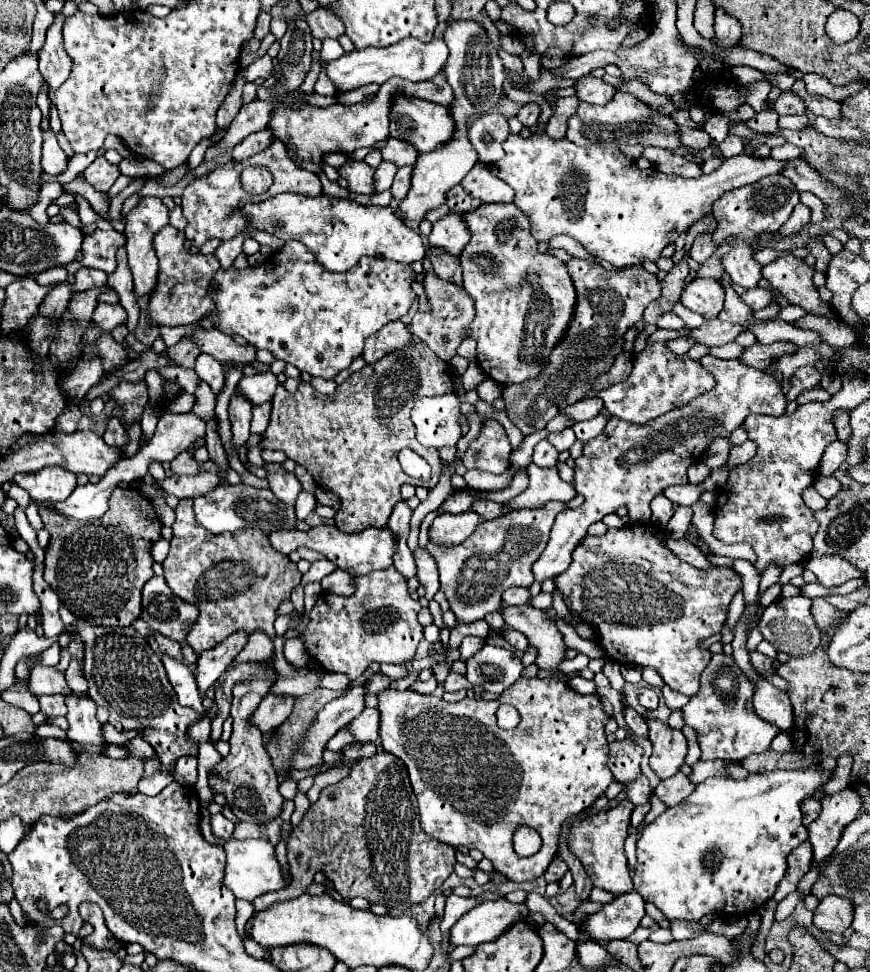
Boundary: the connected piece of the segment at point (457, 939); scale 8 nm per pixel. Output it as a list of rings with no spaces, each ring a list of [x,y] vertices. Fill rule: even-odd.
[[[505,897],[497,901],[485,901],[465,913],[449,931],[451,945],[469,945],[477,947],[485,941],[493,941],[505,925],[513,925],[517,917],[527,917],[529,911],[525,905],[513,905]]]

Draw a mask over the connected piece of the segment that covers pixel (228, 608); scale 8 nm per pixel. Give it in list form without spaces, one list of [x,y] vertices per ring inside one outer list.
[[[191,499],[179,501],[171,551],[163,561],[165,581],[171,591],[199,609],[199,617],[187,633],[185,643],[193,647],[195,653],[201,653],[213,649],[237,631],[245,631],[249,637],[257,629],[269,639],[275,639],[273,623],[277,609],[283,601],[289,601],[291,591],[301,581],[297,565],[269,545],[265,531],[243,529],[241,533],[209,533],[197,525],[191,505]]]

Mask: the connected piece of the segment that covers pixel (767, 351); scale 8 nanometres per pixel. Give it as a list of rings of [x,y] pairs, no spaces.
[[[781,341],[781,343],[771,343],[771,345],[755,343],[755,345],[747,347],[747,349],[741,353],[739,361],[741,361],[743,365],[747,365],[747,367],[753,367],[753,369],[759,369],[759,371],[761,371],[761,369],[769,367],[769,363],[771,363],[773,357],[781,357],[781,355],[787,355],[787,353],[795,353],[797,349],[799,349],[797,345],[785,343],[785,341]]]

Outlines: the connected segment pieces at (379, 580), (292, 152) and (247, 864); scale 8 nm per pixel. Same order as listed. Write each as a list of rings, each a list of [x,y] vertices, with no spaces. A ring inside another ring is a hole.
[[[391,565],[383,571],[373,571],[365,577],[355,577],[357,591],[351,597],[321,593],[313,611],[311,621],[307,625],[307,631],[303,635],[303,643],[313,659],[317,659],[325,671],[329,673],[343,673],[351,681],[359,679],[365,669],[369,669],[371,663],[393,663],[393,665],[405,665],[413,661],[417,653],[417,645],[423,639],[423,627],[417,619],[417,613],[421,609],[419,601],[411,597],[407,579]]]
[[[439,71],[433,79],[421,81],[421,83],[409,83],[405,79],[391,77],[385,81],[369,101],[361,101],[355,105],[329,105],[329,107],[315,107],[309,105],[309,109],[281,109],[277,117],[271,117],[269,129],[273,133],[273,139],[281,141],[287,147],[287,155],[295,165],[303,165],[303,159],[311,165],[321,165],[325,153],[343,153],[349,155],[361,147],[373,147],[389,137],[389,113],[393,107],[395,93],[401,91],[407,97],[425,99],[443,107],[453,105],[453,89],[447,83],[445,71]]]
[[[265,837],[253,839],[253,841],[233,841],[233,839],[229,839],[223,845],[223,849],[227,853],[223,883],[225,883],[227,889],[233,891],[233,895],[237,899],[245,899],[245,901],[253,903],[255,897],[269,893],[269,891],[279,891],[279,889],[283,889],[291,883],[291,879],[285,877],[281,863],[277,861],[275,847],[271,845],[269,839],[265,839]]]

